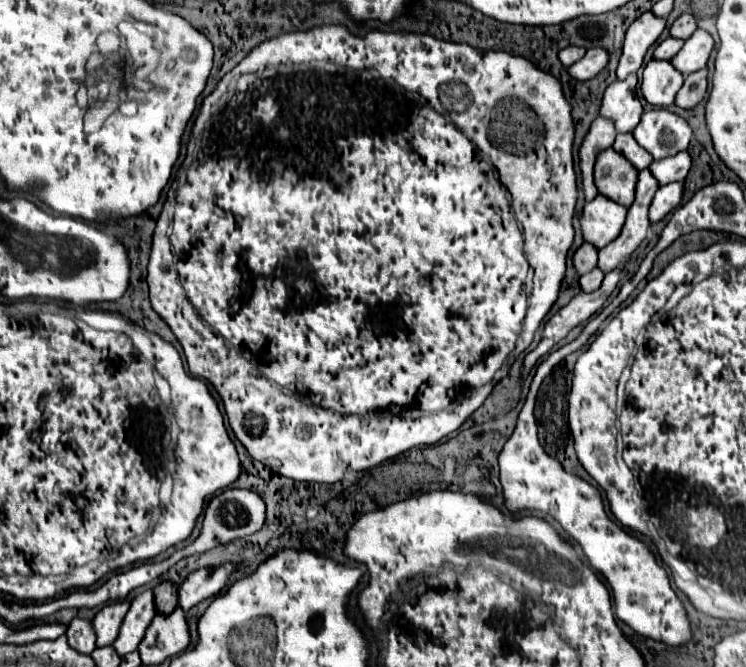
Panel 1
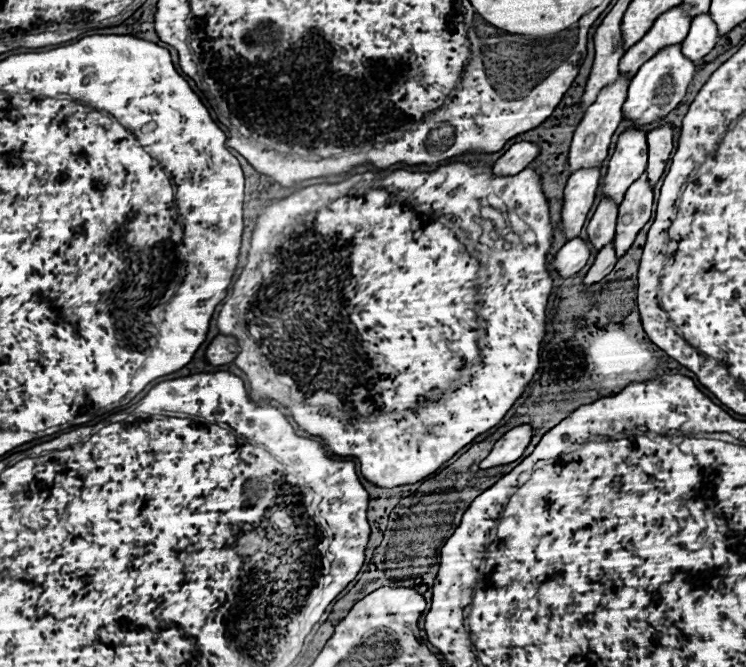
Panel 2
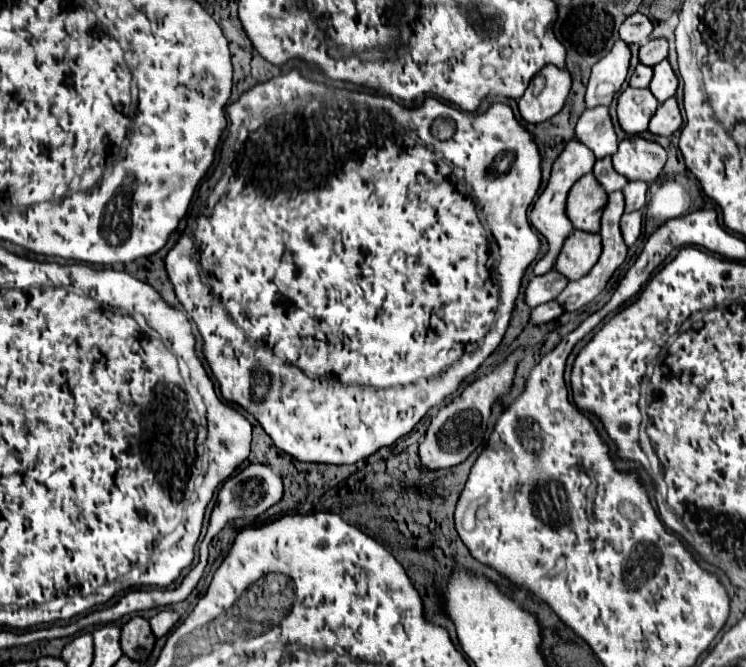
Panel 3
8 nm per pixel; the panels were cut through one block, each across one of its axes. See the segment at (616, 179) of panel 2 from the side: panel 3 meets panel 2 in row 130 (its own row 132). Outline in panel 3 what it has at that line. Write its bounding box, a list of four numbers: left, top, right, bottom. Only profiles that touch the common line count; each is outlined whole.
[618,88,658,136]

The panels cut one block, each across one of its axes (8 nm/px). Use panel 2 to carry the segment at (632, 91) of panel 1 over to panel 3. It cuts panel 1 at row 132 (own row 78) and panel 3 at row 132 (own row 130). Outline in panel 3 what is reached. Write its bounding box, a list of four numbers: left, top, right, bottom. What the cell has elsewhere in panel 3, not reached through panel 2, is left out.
[576,106,618,158]

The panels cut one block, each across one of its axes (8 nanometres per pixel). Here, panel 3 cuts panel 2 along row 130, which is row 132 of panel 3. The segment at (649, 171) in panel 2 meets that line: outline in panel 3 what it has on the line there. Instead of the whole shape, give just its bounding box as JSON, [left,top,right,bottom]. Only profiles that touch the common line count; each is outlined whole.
[650,98,682,136]

